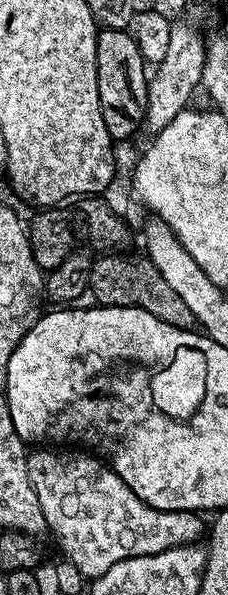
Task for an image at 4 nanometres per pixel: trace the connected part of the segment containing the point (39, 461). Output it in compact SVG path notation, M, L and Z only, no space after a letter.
M37 450L28 455L29 479L39 496L48 533L53 533L65 553L64 561L75 564L85 579L103 576L107 568L128 558L196 543L206 533L200 513L151 508L127 488L112 466L97 458L77 450Z

